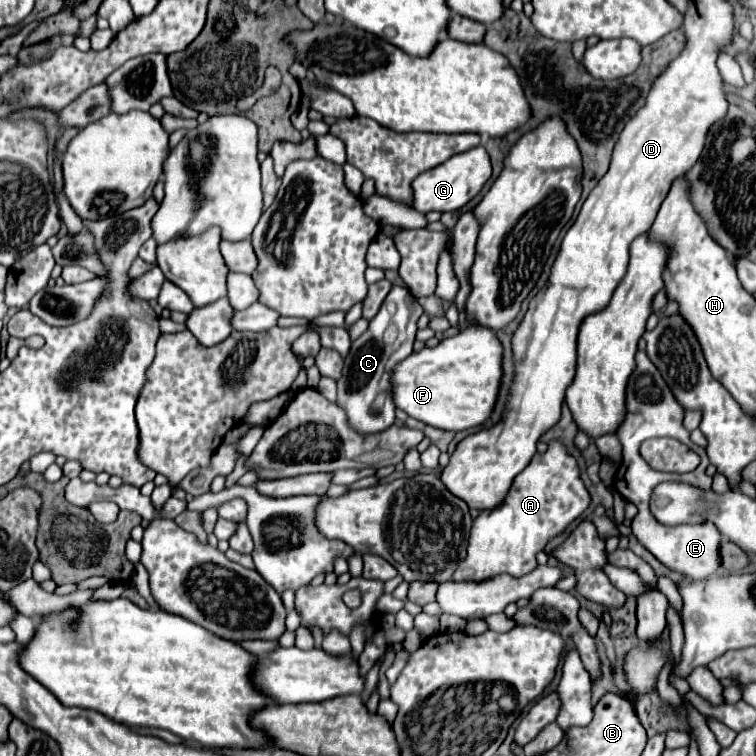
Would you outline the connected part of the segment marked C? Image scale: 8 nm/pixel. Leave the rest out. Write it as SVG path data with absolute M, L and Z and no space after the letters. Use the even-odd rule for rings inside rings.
M392 287L378 315L370 321L368 329L356 341L352 341L350 351L344 357L342 379L336 381L338 385L336 405L346 411L346 419L350 419L350 427L354 427L354 431L358 431L360 435L386 431L394 423L390 373L396 363L400 363L412 353L416 323L422 313L424 311L420 303L410 295L406 287Z

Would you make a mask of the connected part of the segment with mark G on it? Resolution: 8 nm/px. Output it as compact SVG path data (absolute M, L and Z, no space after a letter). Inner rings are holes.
M482 145L474 147L466 153L458 153L458 155L450 157L446 163L438 165L430 171L424 171L422 175L418 175L412 181L412 207L420 213L456 211L456 209L464 207L472 197L476 197L476 193L490 179L490 175L492 175L490 157Z

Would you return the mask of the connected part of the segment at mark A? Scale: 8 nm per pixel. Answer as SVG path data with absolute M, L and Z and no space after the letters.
M550 443L546 453L536 453L532 457L532 461L528 463L528 467L516 475L516 479L512 481L512 487L506 495L506 499L492 511L482 511L474 523L472 523L472 531L470 531L470 543L468 543L468 557L458 565L458 569L452 575L452 581L486 581L492 579L496 575L512 575L512 577L522 577L528 575L530 571L534 571L536 563L536 553L542 551L546 547L546 543L560 535L590 503L590 495L580 479L580 469L574 461L574 457L568 455L568 451L558 443Z

